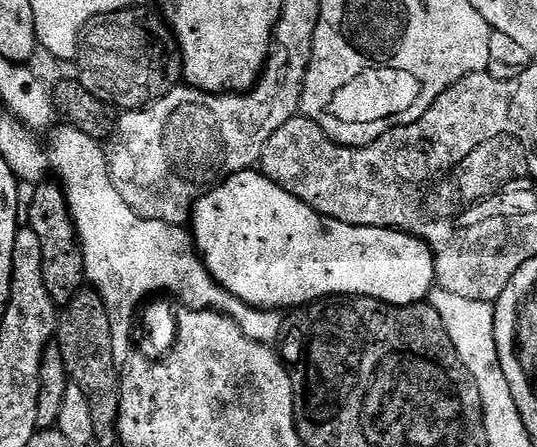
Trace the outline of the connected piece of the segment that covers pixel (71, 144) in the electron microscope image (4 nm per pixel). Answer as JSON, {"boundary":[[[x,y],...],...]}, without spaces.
{"boundary":[[[70,124],[56,126],[51,132],[51,152],[47,159],[67,195],[71,215],[83,244],[86,280],[92,282],[112,318],[112,338],[116,354],[130,360],[131,331],[139,310],[137,301],[157,287],[179,291],[188,310],[220,311],[235,319],[243,332],[258,343],[278,344],[283,335],[282,310],[249,306],[235,294],[219,286],[196,245],[194,234],[182,224],[140,217],[121,197],[111,175],[109,155],[90,135]]]}

